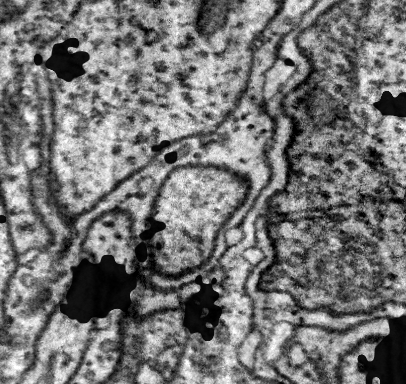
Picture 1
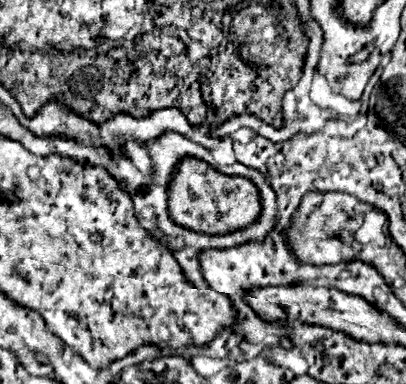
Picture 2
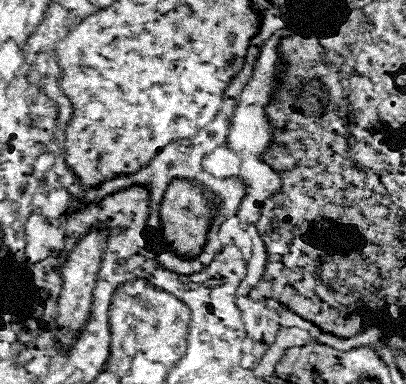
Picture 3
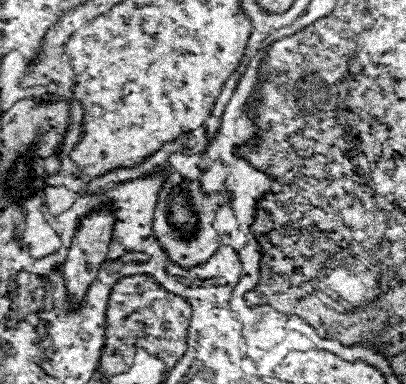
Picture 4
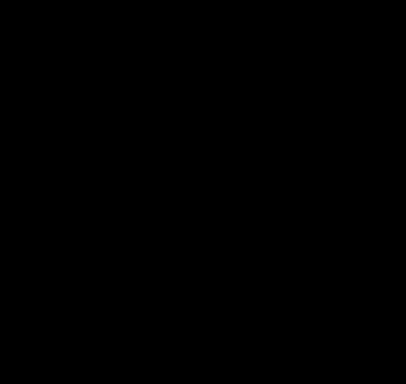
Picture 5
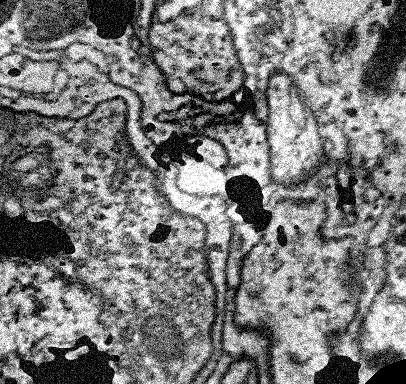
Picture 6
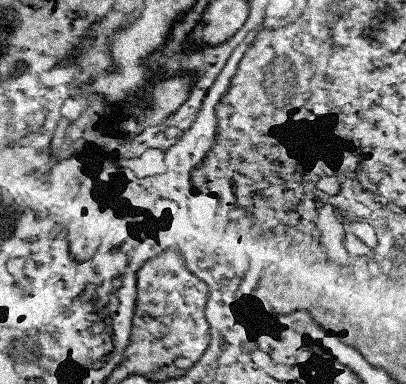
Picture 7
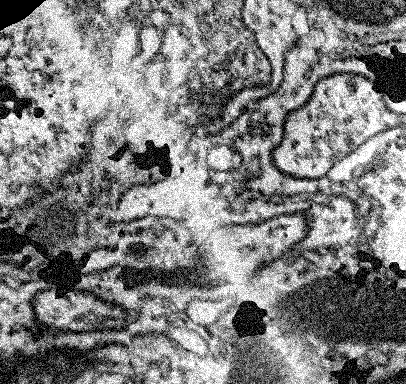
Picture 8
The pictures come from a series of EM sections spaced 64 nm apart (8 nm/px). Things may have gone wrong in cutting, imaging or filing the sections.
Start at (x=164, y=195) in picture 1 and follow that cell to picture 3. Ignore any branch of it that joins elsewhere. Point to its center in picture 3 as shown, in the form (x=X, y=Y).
(x=186, y=216)

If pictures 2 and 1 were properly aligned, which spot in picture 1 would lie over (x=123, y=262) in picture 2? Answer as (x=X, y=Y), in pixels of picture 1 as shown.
(x=134, y=123)

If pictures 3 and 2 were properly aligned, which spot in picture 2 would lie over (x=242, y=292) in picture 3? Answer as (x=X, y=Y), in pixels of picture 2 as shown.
(x=282, y=140)

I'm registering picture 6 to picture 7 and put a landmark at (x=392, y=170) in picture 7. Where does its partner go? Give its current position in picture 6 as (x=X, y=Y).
(x=46, y=286)

